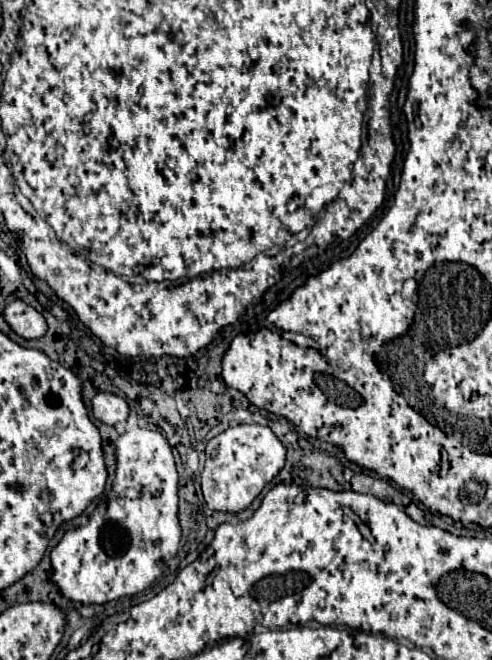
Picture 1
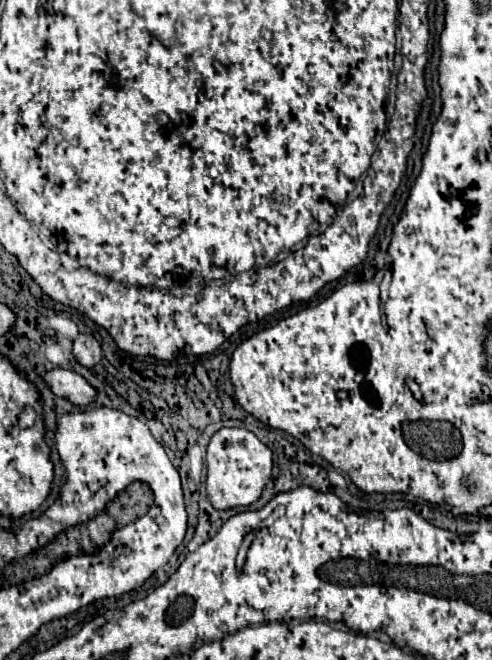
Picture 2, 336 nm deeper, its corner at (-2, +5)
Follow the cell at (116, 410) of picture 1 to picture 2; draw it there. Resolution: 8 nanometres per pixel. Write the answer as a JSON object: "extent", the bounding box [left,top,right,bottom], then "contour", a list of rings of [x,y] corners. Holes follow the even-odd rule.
{"extent":[42,368,96,406],"contour":[[[52,368],[42,374],[42,380],[56,396],[68,398],[70,402],[74,402],[78,406],[86,406],[96,398],[96,390],[80,374],[76,374],[72,370]]]}

